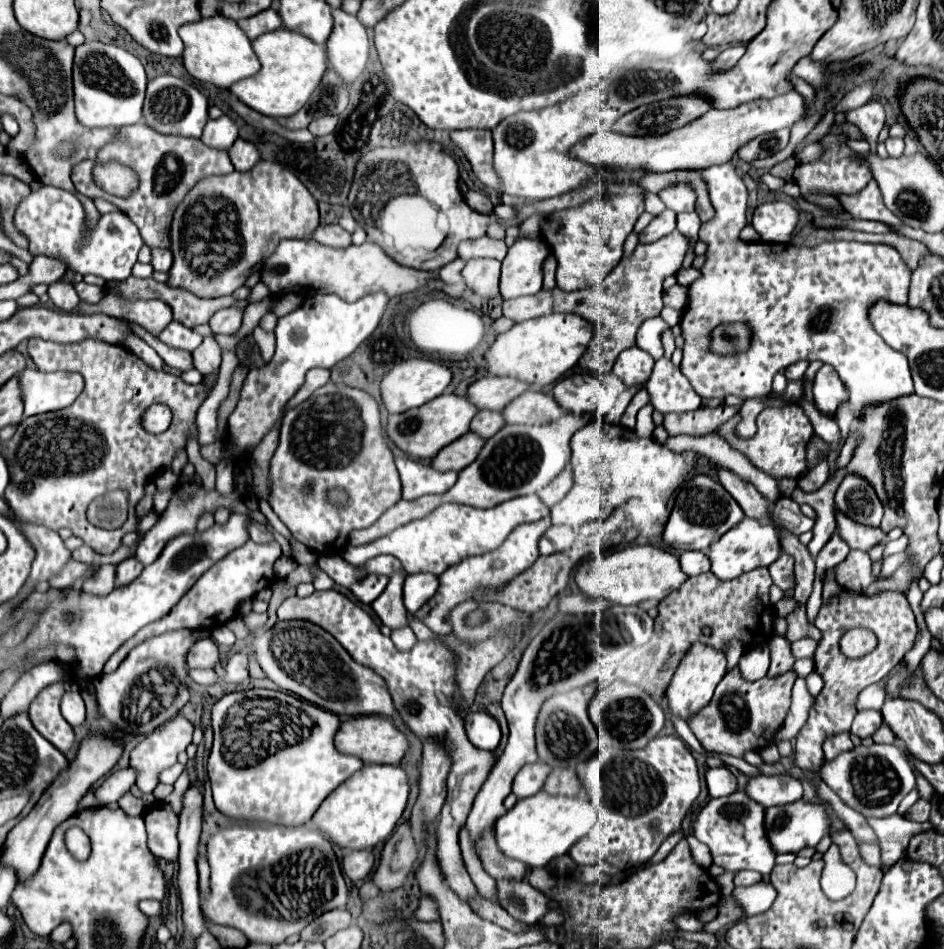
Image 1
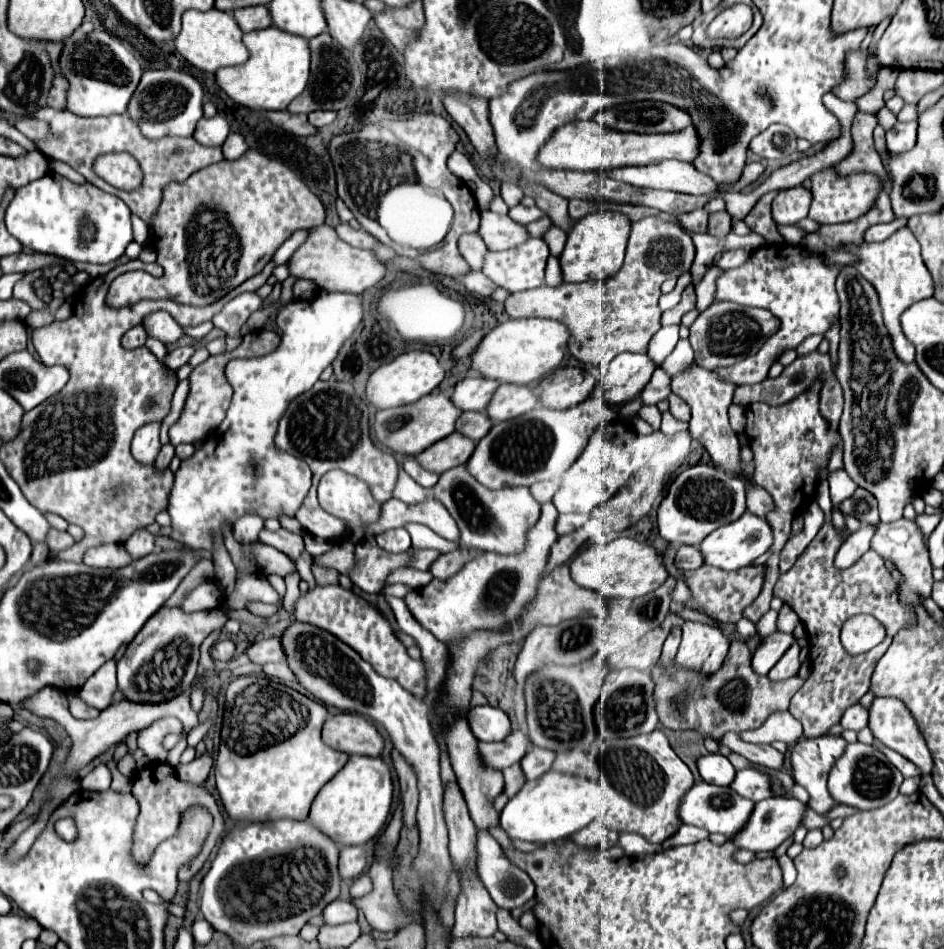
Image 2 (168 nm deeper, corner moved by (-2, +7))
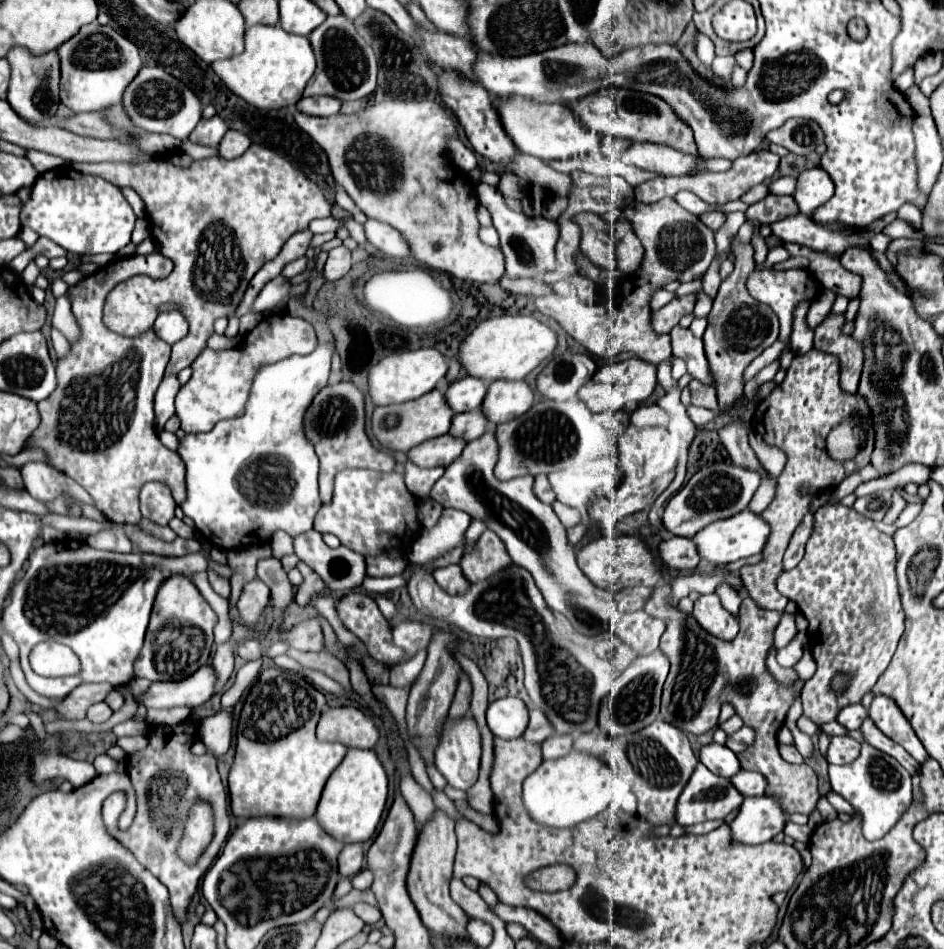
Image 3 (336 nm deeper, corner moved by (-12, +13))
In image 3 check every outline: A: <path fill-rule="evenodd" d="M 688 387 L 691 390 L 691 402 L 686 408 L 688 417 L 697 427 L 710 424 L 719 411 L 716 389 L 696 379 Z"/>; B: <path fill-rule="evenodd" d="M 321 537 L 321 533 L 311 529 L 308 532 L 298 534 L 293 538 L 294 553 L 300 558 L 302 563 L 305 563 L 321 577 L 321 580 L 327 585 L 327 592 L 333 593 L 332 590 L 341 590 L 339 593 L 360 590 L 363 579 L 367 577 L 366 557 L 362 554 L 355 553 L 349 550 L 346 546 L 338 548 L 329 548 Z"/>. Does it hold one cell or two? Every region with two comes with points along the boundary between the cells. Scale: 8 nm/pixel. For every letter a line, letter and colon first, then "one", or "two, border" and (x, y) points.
A: two, border (690, 404), (693, 403), (716, 412)
B: one

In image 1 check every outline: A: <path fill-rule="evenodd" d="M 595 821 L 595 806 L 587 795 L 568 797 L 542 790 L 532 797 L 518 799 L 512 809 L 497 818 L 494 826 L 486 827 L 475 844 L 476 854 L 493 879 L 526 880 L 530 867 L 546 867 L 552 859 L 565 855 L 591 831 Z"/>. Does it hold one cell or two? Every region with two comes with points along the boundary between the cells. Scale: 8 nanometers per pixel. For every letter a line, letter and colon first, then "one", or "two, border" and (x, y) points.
A: two, border (494, 826), (494, 837), (498, 847), (505, 854), (520, 860), (529, 868)

